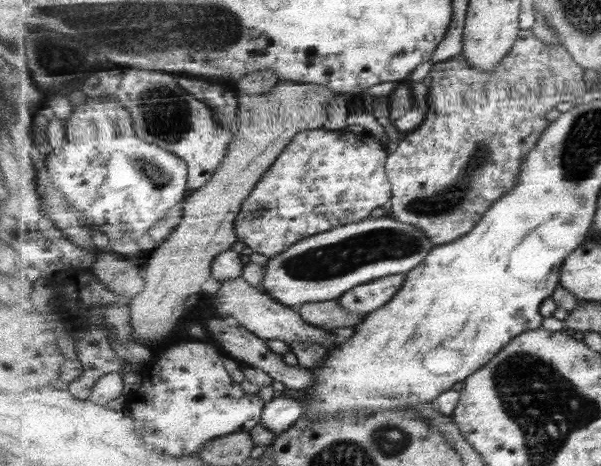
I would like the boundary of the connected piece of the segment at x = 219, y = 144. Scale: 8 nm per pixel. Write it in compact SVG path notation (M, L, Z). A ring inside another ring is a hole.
M117 67L93 73L87 77L83 91L89 98L113 98L121 102L133 116L133 125L136 127L137 135L145 141L155 144L165 150L173 152L179 158L183 158L189 166L188 189L195 191L205 187L210 178L219 169L221 162L225 159L229 143L235 139L235 131L224 129L217 123L213 108L207 102L200 100L193 94L187 92L184 87L175 83L175 75L159 73L159 71L141 71L141 69L129 69L129 67Z

